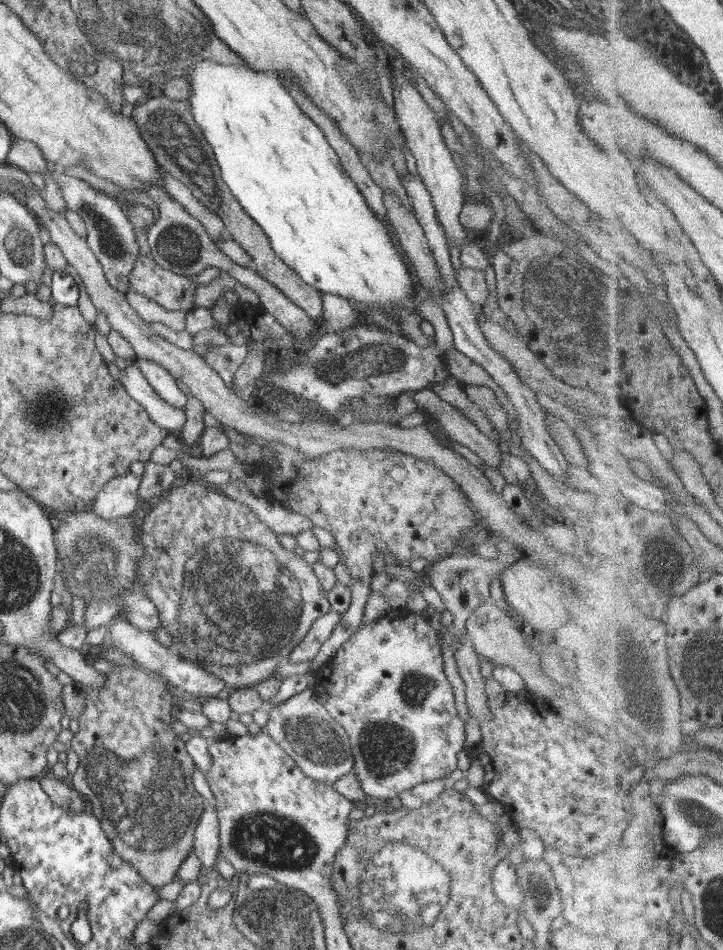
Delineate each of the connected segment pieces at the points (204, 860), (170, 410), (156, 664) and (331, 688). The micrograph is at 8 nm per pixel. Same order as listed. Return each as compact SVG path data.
M204 800L200 821L194 831L193 850L200 859L204 869L216 867L221 854L217 810Z
M131 362L120 370L121 383L127 394L148 412L150 420L168 432L182 432L186 415L184 409L165 402L150 386L139 366Z
M116 616L109 624L107 644L120 648L124 654L134 659L137 664L142 664L144 668L158 672L158 675L166 676L172 686L182 688L184 692L194 694L194 696L199 696L202 699L217 698L225 694L226 681L224 679L216 677L214 673L203 669L194 661L174 652L171 647L162 645L156 639L155 633L140 630L130 623L126 617L118 620L118 616Z
M411 611L410 614L404 614L404 616L402 614L396 614L396 616L388 614L369 623L361 622L350 640L336 651L328 667L320 672L315 691L324 708L344 727L344 731L348 734L353 755L352 772L360 781L365 795L383 800L396 798L402 792L402 788L406 788L406 786L411 787L436 779L449 778L450 774L457 769L458 752L463 750L465 741L464 721L460 719L456 709L452 684L444 674L444 661L438 642L438 634L430 626L423 613L417 614Z

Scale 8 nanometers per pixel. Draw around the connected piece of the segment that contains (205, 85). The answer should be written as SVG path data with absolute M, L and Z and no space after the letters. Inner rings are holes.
M214 60L200 61L194 63L190 68L181 71L181 74L188 76L190 82L190 93L188 100L192 106L192 116L198 124L198 128L202 130L204 138L208 140L208 144L214 150L216 162L220 166L220 176L226 182L226 186L230 188L230 192L234 194L234 198L238 200L240 206L244 208L258 226L264 231L268 237L274 253L281 260L292 268L302 280L309 286L316 288L321 294L334 294L342 296L350 301L354 299L357 303L365 304L370 309L382 309L389 312L390 310L398 309L403 303L405 306L412 306L413 296L416 295L415 285L412 283L412 272L406 264L405 257L397 247L394 235L391 235L391 228L386 226L380 218L376 218L376 214L368 208L364 194L358 189L354 180L348 176L346 170L343 170L337 152L328 144L328 140L322 129L312 120L302 109L300 105L294 101L294 97L288 93L288 89L282 85L279 74L267 73L250 69L250 67L238 67L238 65L222 64Z

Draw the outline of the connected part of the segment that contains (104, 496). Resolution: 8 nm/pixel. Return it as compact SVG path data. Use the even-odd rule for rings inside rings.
M130 473L114 477L102 486L96 495L94 512L102 519L110 520L128 515L140 515L141 498L138 488L141 478Z

